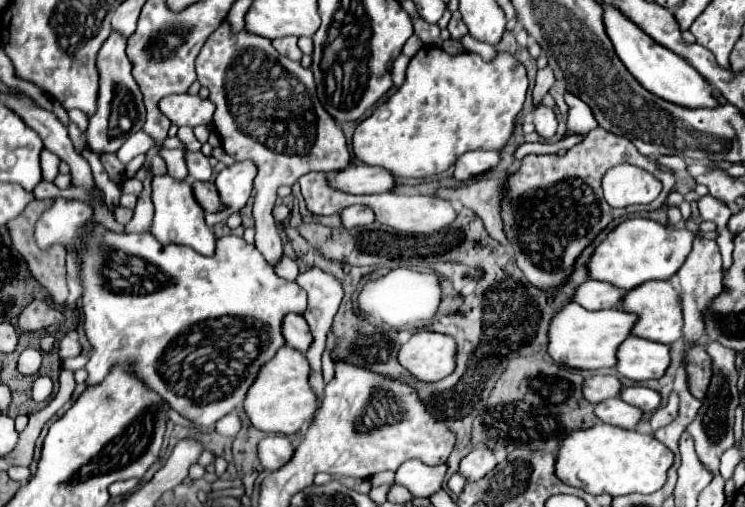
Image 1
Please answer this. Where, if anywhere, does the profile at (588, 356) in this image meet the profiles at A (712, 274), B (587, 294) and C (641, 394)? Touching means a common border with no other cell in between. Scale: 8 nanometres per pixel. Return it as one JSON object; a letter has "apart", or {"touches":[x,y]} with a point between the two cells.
{"A":"apart","B":{"touches":[592,309]},"C":"apart"}

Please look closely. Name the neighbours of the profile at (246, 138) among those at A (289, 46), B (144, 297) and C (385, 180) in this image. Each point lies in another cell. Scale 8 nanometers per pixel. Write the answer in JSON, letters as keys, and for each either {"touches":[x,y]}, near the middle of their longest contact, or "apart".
{"A":{"touches":[281,53]},"B":{"touches":[262,255]},"C":{"touches":[341,169]}}

